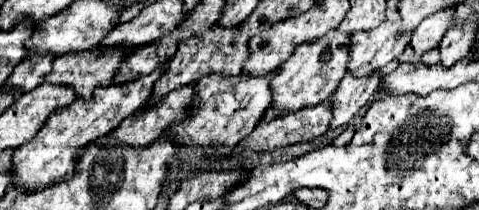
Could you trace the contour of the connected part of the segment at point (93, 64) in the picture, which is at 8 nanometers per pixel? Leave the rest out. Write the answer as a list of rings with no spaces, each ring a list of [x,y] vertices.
[[[97,48],[63,54],[53,60],[53,70],[43,80],[69,86],[79,98],[91,100],[97,86],[111,86],[123,58],[125,54],[121,48],[111,48],[111,52],[105,52],[103,56],[99,56]]]

